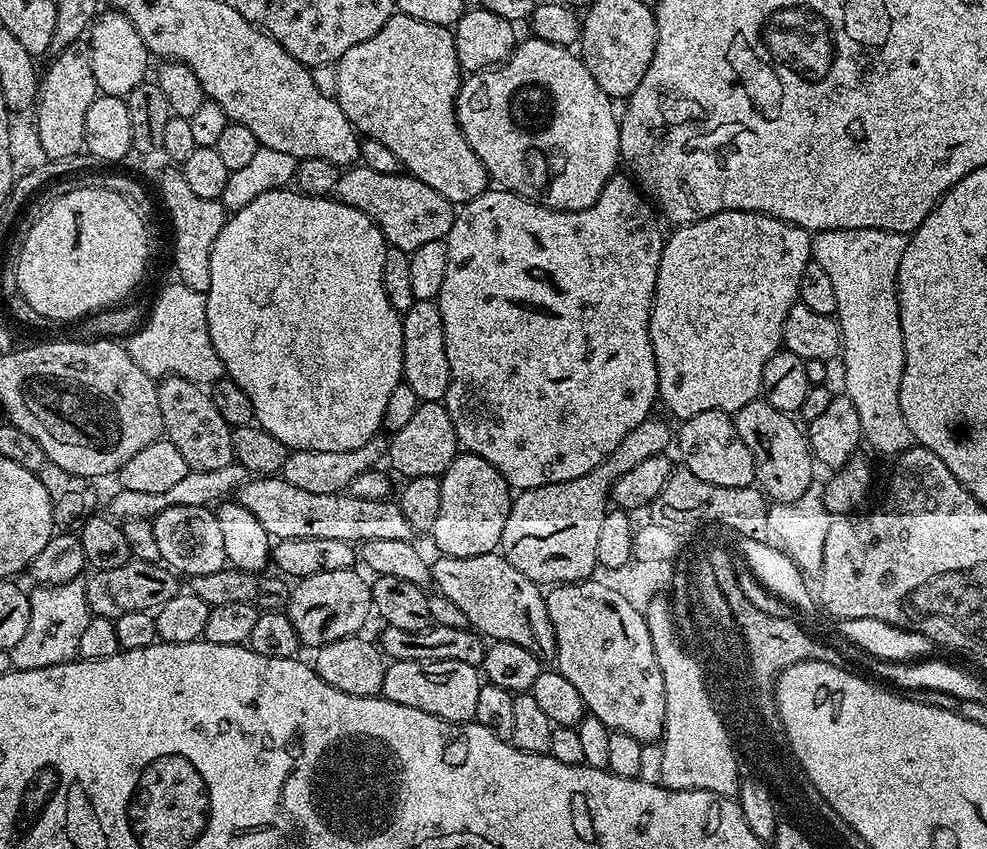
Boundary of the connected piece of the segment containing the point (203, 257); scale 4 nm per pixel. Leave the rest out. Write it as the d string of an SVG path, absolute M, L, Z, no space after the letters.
M169 167L169 172L160 176L160 196L168 207L168 216L172 219L172 260L176 263L175 279L190 290L207 293L210 286L210 250L214 238L222 230L226 219L226 209L220 200L198 198L186 182L179 167Z

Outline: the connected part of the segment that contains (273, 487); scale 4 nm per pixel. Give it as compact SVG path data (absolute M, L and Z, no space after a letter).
M279 475L250 478L238 489L238 502L262 522L269 537L286 538L338 538L349 542L363 542L378 538L412 540L414 533L399 503L387 500L367 500L347 494L309 494L290 486Z

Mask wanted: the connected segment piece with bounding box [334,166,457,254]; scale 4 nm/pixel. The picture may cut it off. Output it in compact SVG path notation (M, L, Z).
M349 166L340 173L338 186L334 193L335 199L341 200L346 206L354 206L354 210L362 210L382 230L389 245L403 252L412 253L425 242L438 242L450 234L450 226L454 222L457 209L438 190L426 186L426 182L416 180L403 171L394 174L381 174L379 170L370 170L363 166Z

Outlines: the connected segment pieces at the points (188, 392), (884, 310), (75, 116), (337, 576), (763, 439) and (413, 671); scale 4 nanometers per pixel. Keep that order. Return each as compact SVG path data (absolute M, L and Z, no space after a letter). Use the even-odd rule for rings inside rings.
M165 376L156 385L158 390L158 410L162 410L164 436L186 458L193 472L218 470L221 466L233 463L232 425L218 414L211 395L201 385L190 382L181 376Z
M839 228L812 236L812 260L826 270L838 297L834 319L840 326L843 395L848 396L850 402L854 402L854 410L858 410L863 443L892 458L899 457L914 444L900 405L904 339L900 298L896 295L898 266L907 245L905 233L887 232L881 228Z
M73 46L55 57L56 60L48 69L43 69L40 81L40 94L38 103L34 109L36 115L36 136L40 139L40 148L49 160L58 158L70 158L81 155L85 151L84 135L86 134L86 110L90 110L90 102L98 94L94 70L92 69L92 58L87 47Z
M355 567L342 570L326 570L322 574L310 574L291 585L286 611L294 630L298 630L301 645L315 650L321 644L329 644L338 638L357 635L360 627L373 615L371 583L356 573Z
M763 398L751 400L739 408L734 419L738 434L742 434L746 446L752 451L756 463L755 483L760 491L772 502L792 503L800 499L814 482L814 457L805 429L801 425L799 428L789 413L770 406L770 402Z
M391 661L385 667L382 678L382 695L385 700L398 702L398 706L410 706L410 710L422 710L422 714L434 714L446 722L467 724L475 721L478 710L478 690L481 673L466 662L402 662Z

